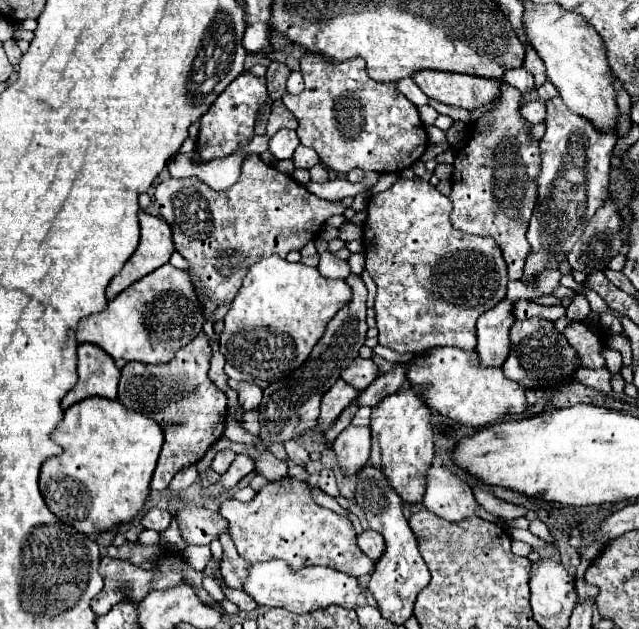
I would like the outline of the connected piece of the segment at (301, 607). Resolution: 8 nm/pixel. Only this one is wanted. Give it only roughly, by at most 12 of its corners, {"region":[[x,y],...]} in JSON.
{"region":[[251,563],[243,591],[293,613],[367,603],[331,567]]}

